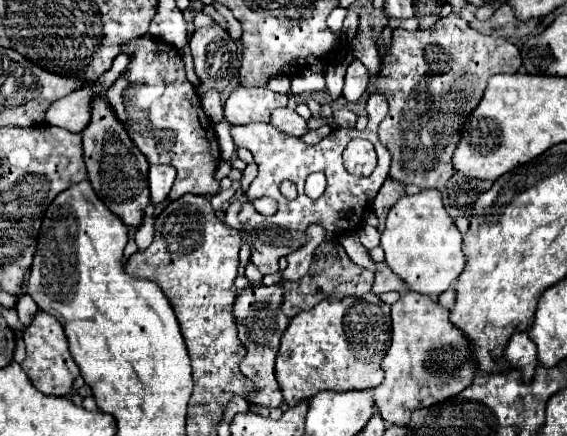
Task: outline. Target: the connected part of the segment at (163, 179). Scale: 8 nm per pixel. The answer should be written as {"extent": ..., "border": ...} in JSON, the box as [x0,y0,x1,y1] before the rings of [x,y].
{"extent":[150,165,176,203],"border":[[[150,165],[150,195],[152,195],[152,203],[162,203],[170,189],[172,183],[176,179],[176,171],[172,165]]]}

